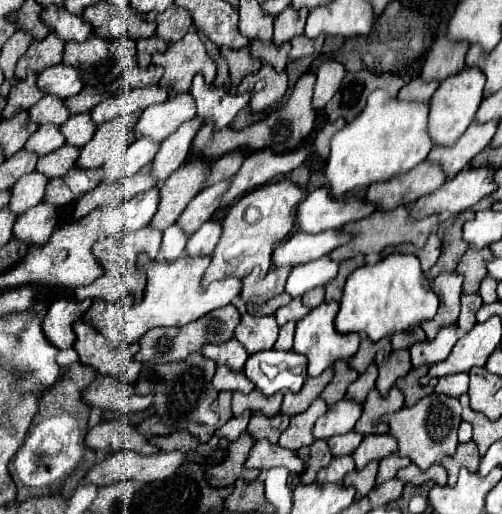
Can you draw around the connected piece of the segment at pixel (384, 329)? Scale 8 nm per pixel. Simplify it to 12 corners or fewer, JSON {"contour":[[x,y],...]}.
{"contour":[[414,255],[354,269],[336,329],[372,341],[432,319]]}

